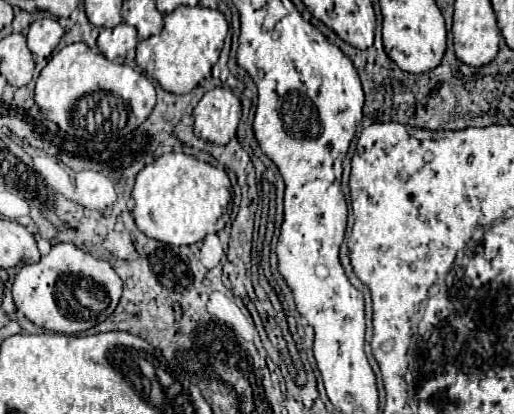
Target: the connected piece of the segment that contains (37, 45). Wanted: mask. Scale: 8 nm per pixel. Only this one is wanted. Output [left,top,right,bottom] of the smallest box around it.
[27,17,63,59]

